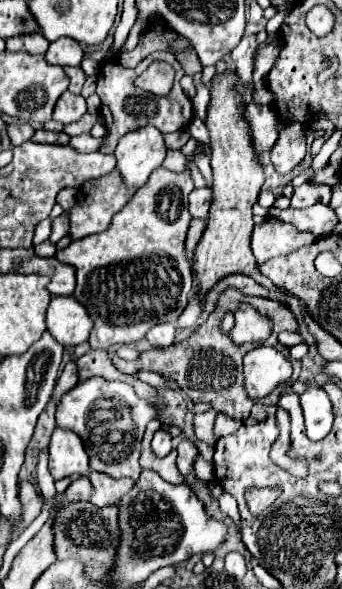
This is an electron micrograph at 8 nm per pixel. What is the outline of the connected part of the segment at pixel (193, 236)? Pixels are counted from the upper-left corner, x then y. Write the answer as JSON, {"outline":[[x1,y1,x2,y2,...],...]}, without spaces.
{"outline":[[192,220,192,222,190,222,188,234,186,234,186,242,190,242,192,248,196,248,196,244,200,242,204,228,206,228,206,222,204,222,204,220]]}

